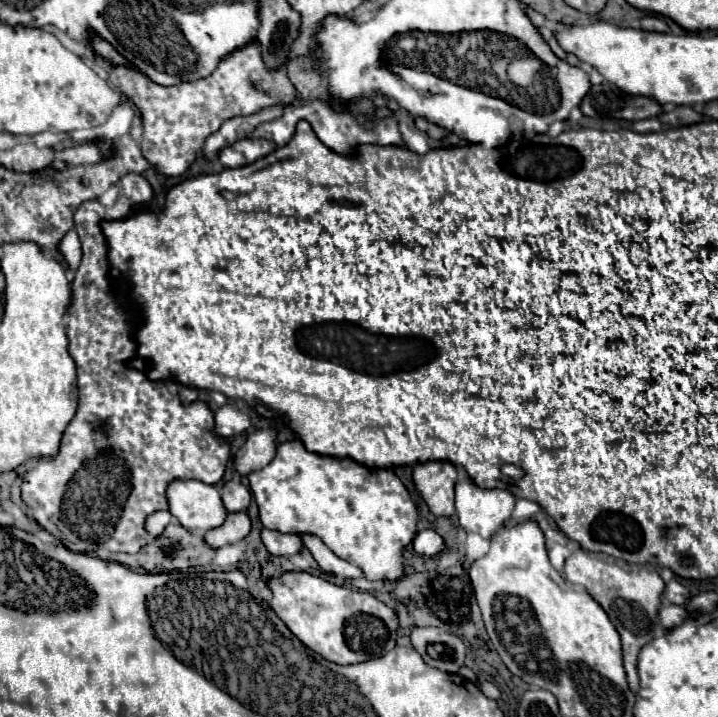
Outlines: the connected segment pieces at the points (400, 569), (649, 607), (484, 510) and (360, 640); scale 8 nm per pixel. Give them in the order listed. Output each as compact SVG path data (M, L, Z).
M299 439L277 445L273 463L249 475L253 497L259 505L259 517L263 527L277 533L297 533L319 537L337 557L361 567L369 581L397 581L405 575L403 549L417 533L417 507L409 497L405 485L393 471L369 469L351 459L333 459L317 453L309 453Z
M583 549L575 551L565 561L565 577L575 585L583 585L587 593L603 607L609 615L611 623L615 625L621 645L623 645L623 663L629 679L631 691L639 691L639 677L637 677L637 655L645 643L653 641L653 629L659 623L659 609L661 609L661 595L665 591L665 581L657 575L657 571L641 569L641 571L625 571L615 563L605 563Z
M469 479L455 485L455 510L459 523L469 533L491 539L511 519L515 497L507 489L479 489Z
M285 571L267 581L271 591L269 607L289 627L289 631L311 651L339 665L361 663L381 657L395 647L397 615L371 593L333 585L303 571Z

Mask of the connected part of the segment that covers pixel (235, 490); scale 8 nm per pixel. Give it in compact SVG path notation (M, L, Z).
M233 479L229 483L223 485L223 491L221 491L221 497L223 497L223 503L225 503L225 509L229 513L237 513L237 511L247 511L249 509L249 503L251 503L251 493L249 489Z

